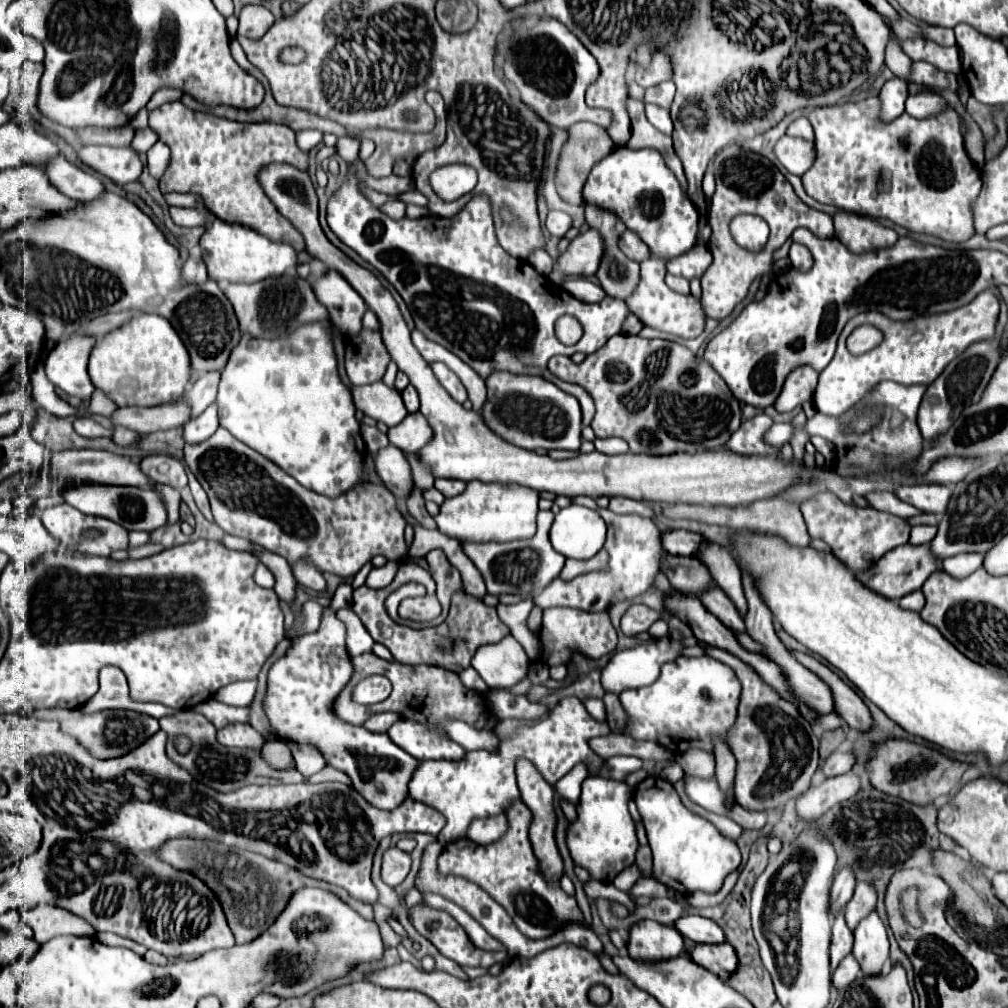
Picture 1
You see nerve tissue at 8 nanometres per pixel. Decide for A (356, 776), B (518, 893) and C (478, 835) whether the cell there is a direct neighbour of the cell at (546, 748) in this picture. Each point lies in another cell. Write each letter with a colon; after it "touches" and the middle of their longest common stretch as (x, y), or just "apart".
A: touches (411, 779)
B: touches (455, 840)
C: touches (482, 819)

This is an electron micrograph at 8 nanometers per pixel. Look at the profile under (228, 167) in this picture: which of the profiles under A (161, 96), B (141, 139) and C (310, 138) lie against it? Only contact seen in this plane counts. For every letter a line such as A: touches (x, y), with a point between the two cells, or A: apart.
A: touches (164, 104)
B: touches (154, 130)
C: touches (299, 146)

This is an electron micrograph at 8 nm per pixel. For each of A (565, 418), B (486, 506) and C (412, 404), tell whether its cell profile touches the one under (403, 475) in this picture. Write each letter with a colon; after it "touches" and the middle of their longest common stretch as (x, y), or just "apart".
A: apart
B: apart
C: apart

